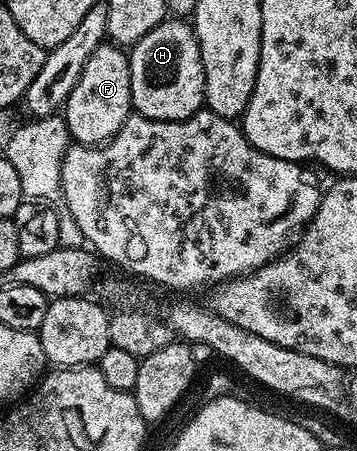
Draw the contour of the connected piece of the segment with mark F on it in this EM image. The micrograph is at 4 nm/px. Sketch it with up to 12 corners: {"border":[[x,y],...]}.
{"border":[[102,43],[62,109],[77,144],[133,112],[128,52]]}

